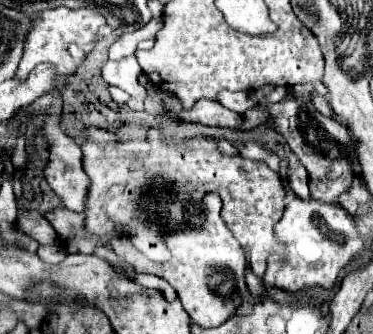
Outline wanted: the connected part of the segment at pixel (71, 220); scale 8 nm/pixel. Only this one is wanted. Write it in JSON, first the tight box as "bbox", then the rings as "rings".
{"bbox":[46,209,96,253],"rings":[[[54,209],[46,213],[46,219],[56,229],[66,253],[92,253],[96,237],[90,237],[82,229],[82,213],[74,213],[70,209]]]}

